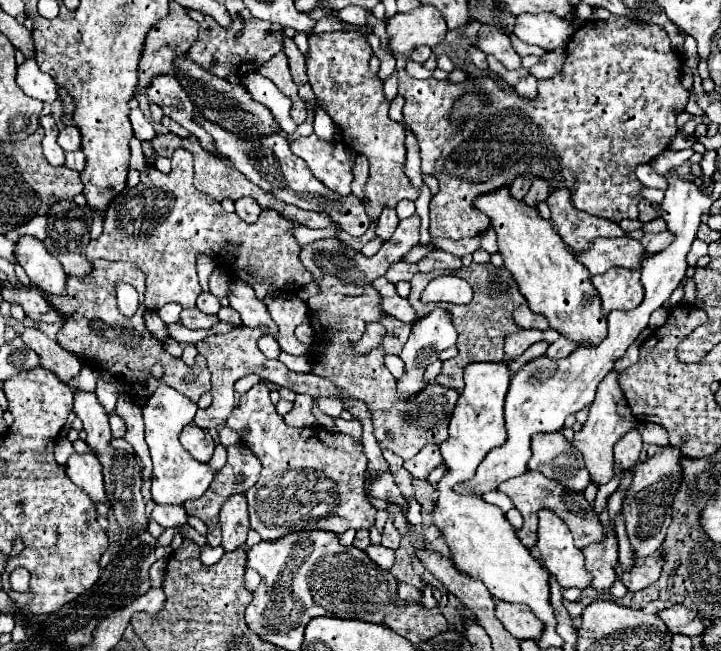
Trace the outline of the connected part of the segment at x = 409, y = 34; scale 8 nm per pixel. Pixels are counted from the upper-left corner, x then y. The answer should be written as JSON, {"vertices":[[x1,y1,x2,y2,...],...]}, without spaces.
{"vertices":[[420,6,406,14,396,14,386,22,388,52,404,54,418,44,434,48,446,36,446,22,432,6]]}

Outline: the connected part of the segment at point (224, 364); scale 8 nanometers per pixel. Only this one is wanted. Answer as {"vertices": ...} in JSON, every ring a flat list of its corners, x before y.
{"vertices":[[240,326,240,328,234,328,228,332,228,348,232,352,218,352,218,334,216,336,208,336,200,342,196,342,196,348,198,348,198,354,202,354,206,360,208,360,208,368,212,372,212,394,214,394,214,400,208,408,204,410,198,410,196,416,194,416,194,424,200,426,200,428,222,428,226,424,226,416,234,410,236,404,234,399,234,382,246,374,258,374,262,380,266,382,274,382,278,386,286,386,290,390,294,390,296,394,310,394,314,398,320,398,320,396,334,396,334,398,342,398,340,390,326,378,320,378,316,374,302,374,302,372,292,372,288,370,282,362,278,360,268,360,256,346,258,338,266,334,266,330,262,328,248,328,248,326]]}

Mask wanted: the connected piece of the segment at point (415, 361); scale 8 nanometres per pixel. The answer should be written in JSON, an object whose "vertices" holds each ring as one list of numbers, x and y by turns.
{"vertices":[[434,308,428,316,424,318,418,318,414,324,412,324,412,332,410,332,410,338,408,342,404,344,404,350,400,354,400,358,404,360,406,364,406,376,398,380,398,392,402,396,412,396,416,392,420,392,426,382,422,380,422,374,426,370,426,364,434,362,438,358,438,354,446,348,452,348,456,346,456,340,458,340,458,332,452,324,452,316,448,314,448,310,442,310,442,308]]}

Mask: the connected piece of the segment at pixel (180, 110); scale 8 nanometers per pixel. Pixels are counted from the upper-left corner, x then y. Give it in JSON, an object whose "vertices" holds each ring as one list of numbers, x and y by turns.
{"vertices":[[158,76,152,86,146,90,146,98,150,102,156,102,162,106,164,114,170,116,172,120,176,120,180,126,184,126,190,134,194,134,202,148,208,152,214,152,214,140,208,132,204,132,204,128,196,122,192,122,192,100,188,98,188,94,180,88,178,80,172,76]]}

